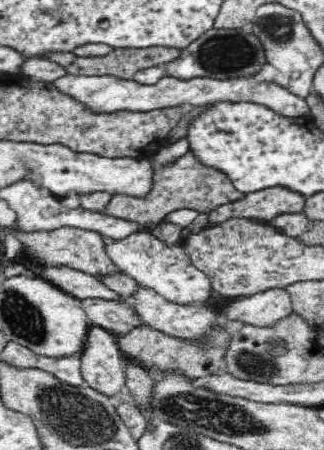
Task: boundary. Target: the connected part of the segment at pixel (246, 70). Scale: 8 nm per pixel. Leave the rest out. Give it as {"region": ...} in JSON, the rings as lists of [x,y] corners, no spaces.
{"region":[[[214,28],[182,50],[177,59],[164,63],[161,68],[166,76],[187,81],[194,77],[225,79],[250,76],[257,74],[264,63],[266,59],[261,42],[253,33],[245,33],[241,29]]]}

